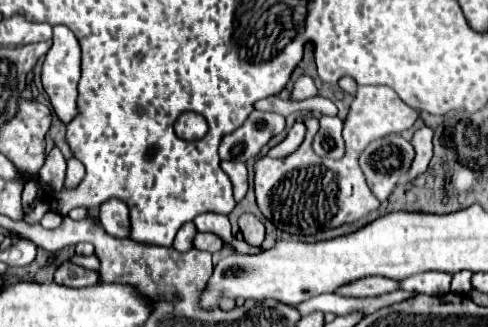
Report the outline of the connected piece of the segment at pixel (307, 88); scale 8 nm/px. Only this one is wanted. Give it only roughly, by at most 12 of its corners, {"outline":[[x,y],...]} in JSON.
{"outline":[[300,76],[294,84],[292,98],[304,100],[318,96],[310,76]]}

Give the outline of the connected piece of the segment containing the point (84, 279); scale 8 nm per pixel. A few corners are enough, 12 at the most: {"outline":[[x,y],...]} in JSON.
{"outline":[[74,262],[56,270],[56,284],[92,286],[100,282],[98,270]]}

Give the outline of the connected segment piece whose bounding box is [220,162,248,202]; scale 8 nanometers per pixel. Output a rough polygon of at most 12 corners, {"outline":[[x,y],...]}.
{"outline":[[222,162],[240,202],[248,190],[248,170],[242,162]]}

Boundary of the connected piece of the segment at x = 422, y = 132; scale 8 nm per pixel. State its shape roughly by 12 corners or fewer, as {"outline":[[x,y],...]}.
{"outline":[[432,128],[416,130],[408,180],[426,172],[432,158]]}

